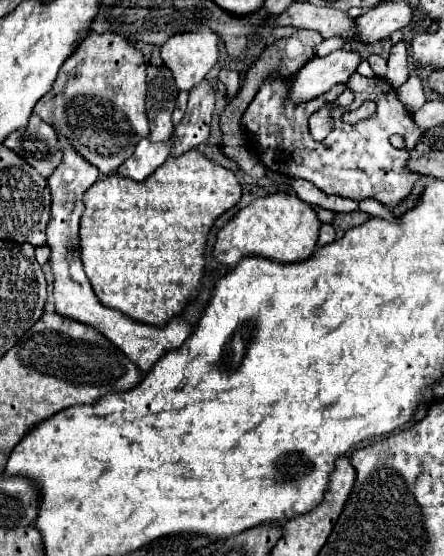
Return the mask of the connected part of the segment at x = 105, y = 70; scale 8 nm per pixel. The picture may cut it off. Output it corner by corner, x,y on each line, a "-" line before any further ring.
89,33
75,53
67,59
67,73
59,73
53,89
37,101
33,113
39,115
49,125
57,125
69,143
103,175
115,173
133,153
135,145
149,135
149,119
145,113
145,59
143,53
131,47
123,37
115,33

